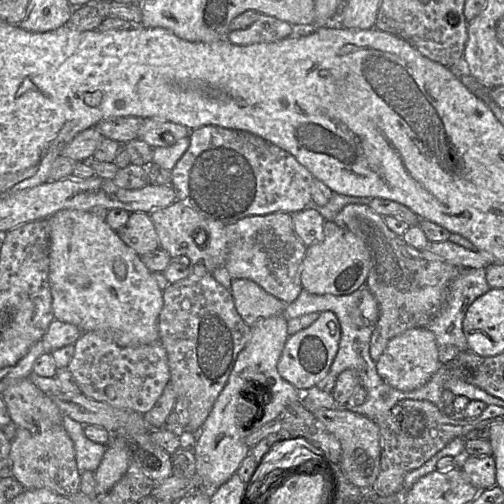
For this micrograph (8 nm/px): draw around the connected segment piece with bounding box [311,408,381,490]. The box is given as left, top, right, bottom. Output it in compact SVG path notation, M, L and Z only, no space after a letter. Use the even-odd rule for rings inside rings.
M345 408L318 409L311 413L340 442L342 455L339 467L345 478L362 490L370 490L380 470L380 432L377 424L366 416Z

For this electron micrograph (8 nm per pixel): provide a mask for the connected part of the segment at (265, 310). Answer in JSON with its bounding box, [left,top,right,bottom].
[231,279,286,327]

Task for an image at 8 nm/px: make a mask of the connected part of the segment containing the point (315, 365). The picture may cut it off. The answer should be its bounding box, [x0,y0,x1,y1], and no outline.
[277,311,340,390]

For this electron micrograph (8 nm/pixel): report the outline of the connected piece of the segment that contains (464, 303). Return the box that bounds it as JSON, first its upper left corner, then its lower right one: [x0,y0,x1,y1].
[426,268,491,351]

